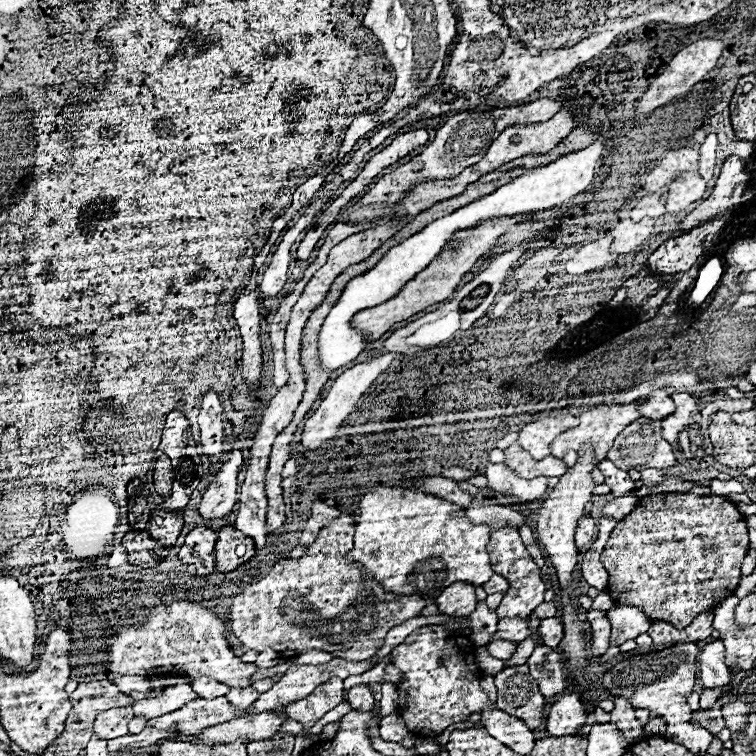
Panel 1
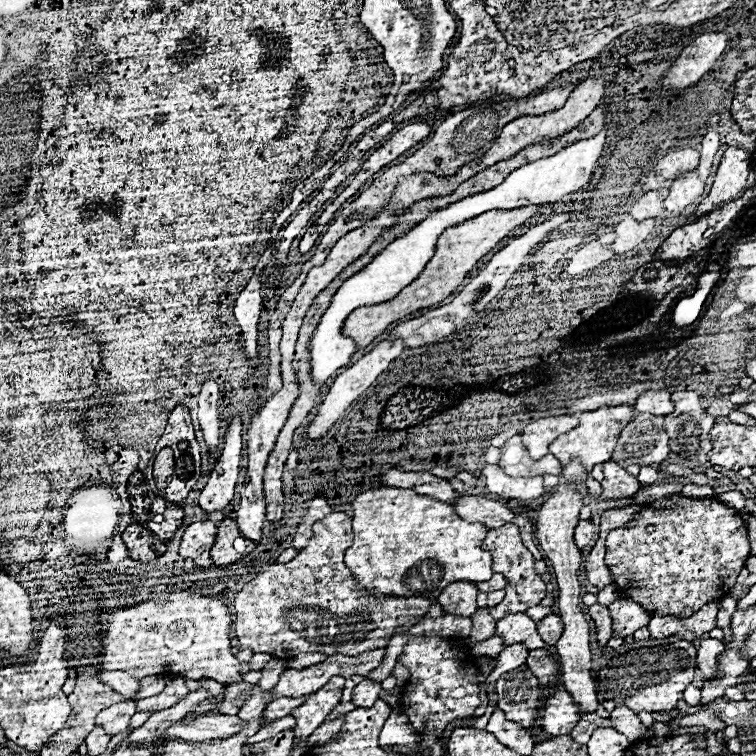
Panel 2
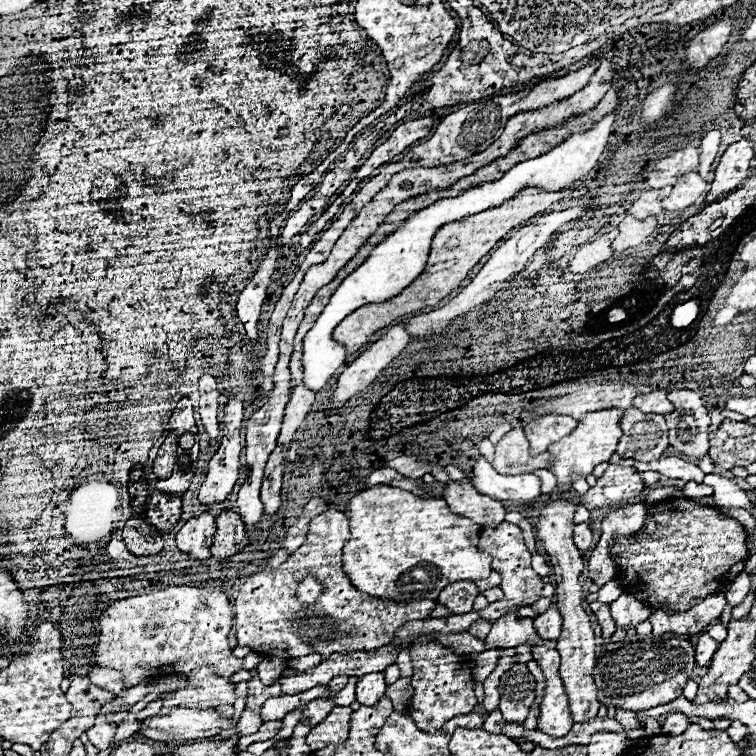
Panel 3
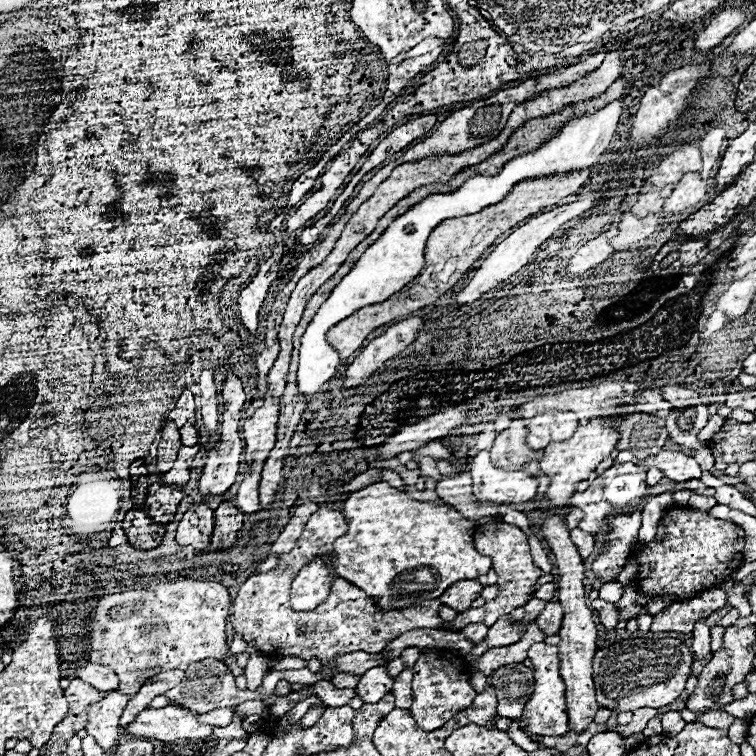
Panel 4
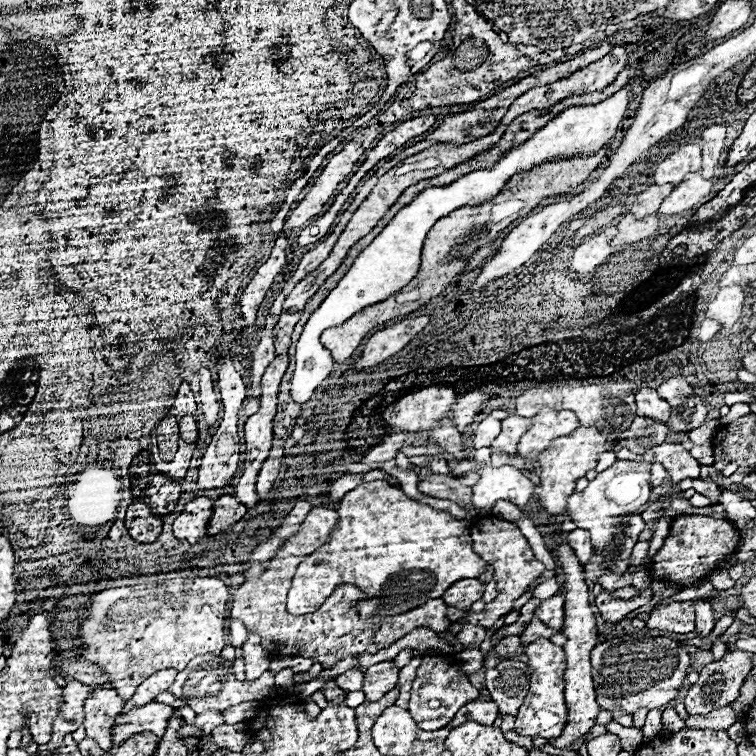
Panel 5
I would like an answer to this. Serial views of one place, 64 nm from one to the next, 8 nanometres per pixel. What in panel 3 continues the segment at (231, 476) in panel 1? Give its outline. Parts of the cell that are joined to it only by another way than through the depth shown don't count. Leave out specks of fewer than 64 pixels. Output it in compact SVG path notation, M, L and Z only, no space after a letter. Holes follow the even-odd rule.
M232 396L224 406L222 442L212 460L208 462L206 480L198 490L200 504L214 504L228 498L240 470L240 428L242 428L242 400Z

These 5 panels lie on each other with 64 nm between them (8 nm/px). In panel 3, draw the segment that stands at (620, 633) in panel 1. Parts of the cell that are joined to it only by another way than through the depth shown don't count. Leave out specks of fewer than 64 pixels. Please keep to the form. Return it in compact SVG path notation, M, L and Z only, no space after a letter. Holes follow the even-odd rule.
M624 590L624 594L610 604L610 610L612 610L612 616L616 620L618 626L624 626L624 628L630 628L630 626L636 626L640 624L642 620L648 620L650 618L650 608L636 600L628 590Z

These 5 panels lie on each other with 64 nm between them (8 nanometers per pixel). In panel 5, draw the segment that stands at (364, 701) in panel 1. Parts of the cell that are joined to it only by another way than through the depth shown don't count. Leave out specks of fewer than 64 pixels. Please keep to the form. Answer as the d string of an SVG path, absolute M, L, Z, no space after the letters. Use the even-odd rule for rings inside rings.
M386 660L380 664L374 664L366 670L364 680L364 694L368 700L380 700L390 688L398 684L400 670L394 666L394 660Z

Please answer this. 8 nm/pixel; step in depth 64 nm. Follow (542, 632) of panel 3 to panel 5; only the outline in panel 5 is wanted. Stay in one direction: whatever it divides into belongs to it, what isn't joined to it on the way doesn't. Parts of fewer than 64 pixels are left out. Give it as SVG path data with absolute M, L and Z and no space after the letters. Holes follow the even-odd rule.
M554 594L534 610L534 616L540 618L546 626L560 630L564 626L564 594Z

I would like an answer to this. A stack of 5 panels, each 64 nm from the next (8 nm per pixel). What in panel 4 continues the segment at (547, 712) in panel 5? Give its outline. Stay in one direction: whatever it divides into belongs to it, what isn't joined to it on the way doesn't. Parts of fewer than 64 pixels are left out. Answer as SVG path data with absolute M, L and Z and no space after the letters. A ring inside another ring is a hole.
M538 642L530 646L528 658L534 664L534 692L524 706L520 722L526 726L528 734L538 736L562 736L568 732L568 714L566 714L566 700L564 700L564 682L560 678L560 656L556 646L548 646Z

